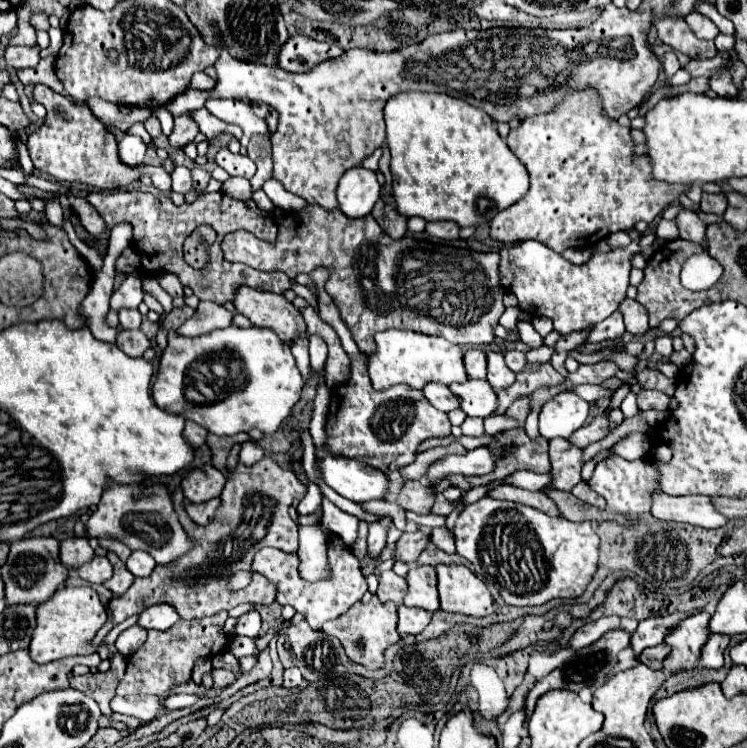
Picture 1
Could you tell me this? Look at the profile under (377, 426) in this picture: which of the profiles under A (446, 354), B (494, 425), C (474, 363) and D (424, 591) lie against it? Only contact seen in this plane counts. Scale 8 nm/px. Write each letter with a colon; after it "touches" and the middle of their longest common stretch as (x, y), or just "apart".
A: touches (390, 385)
B: apart
C: apart
D: apart

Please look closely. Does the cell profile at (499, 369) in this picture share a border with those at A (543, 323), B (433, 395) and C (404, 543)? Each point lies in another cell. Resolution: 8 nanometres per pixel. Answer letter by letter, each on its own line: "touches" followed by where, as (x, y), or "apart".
A: apart
B: apart
C: apart

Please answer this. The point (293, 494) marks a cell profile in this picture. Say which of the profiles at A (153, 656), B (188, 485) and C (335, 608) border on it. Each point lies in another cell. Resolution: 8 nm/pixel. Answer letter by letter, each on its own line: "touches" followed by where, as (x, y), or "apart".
A: touches (205, 616)
B: touches (223, 486)
C: touches (261, 573)

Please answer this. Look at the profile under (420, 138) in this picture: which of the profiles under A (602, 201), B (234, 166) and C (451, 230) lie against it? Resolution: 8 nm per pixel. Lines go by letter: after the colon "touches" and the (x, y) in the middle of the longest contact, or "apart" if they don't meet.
A: touches (528, 179)
B: apart
C: touches (446, 219)

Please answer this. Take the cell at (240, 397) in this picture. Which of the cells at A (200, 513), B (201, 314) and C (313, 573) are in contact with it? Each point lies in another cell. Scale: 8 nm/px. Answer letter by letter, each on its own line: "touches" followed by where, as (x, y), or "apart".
A: apart
B: touches (203, 333)
C: apart

